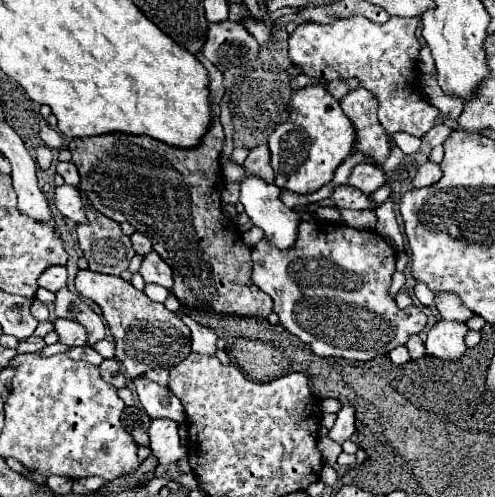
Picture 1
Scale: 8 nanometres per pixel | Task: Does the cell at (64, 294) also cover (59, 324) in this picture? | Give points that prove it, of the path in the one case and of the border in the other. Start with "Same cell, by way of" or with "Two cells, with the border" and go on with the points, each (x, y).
Two cells, with the border (58, 317), (71, 319), (72, 321), (77, 321), (80, 325), (83, 325), (87, 331), (87, 345)

